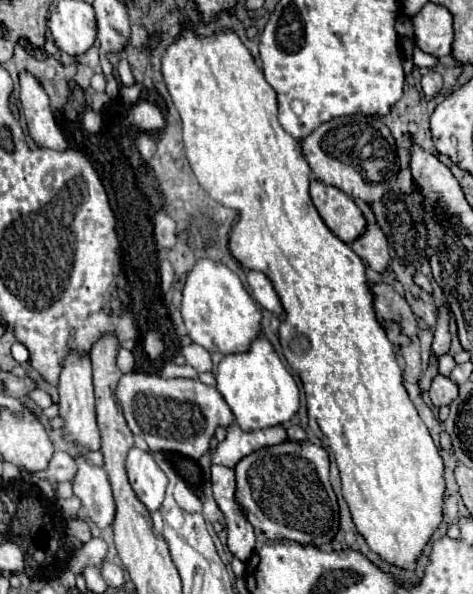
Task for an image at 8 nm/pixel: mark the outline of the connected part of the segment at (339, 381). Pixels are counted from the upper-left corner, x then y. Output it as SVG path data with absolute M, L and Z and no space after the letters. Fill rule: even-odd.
M183 31L183 37L173 43L167 49L167 55L163 57L163 65L161 65L167 89L173 97L173 103L181 115L183 121L183 141L185 141L185 149L187 149L187 159L191 163L191 169L197 177L197 181L201 183L201 187L221 205L237 209L239 213L239 223L233 227L231 237L229 237L229 249L233 253L233 257L247 269L255 269L255 271L263 271L273 287L279 293L279 299L283 303L285 309L285 321L279 327L279 339L281 339L281 347L283 347L283 355L287 357L289 365L293 367L293 371L299 375L303 389L305 389L305 397L307 397L307 413L309 413L309 427L313 429L313 433L317 437L321 437L321 441L325 445L329 445L335 453L335 461L341 473L341 483L343 483L343 497L349 503L351 509L351 517L353 523L357 527L357 531L363 535L363 539L367 541L369 549L373 553L377 553L385 563L391 563L399 569L407 569L407 571L415 571L417 561L427 545L427 541L433 537L433 533L441 527L443 523L443 493L445 493L445 479L443 479L443 457L439 453L439 449L435 447L429 429L425 427L425 423L419 419L417 409L413 407L409 393L403 387L403 377L401 377L401 367L397 363L397 351L391 345L391 341L385 335L385 329L379 325L375 311L373 311L373 297L367 289L367 277L365 277L365 265L361 263L361 259L357 257L357 253L345 243L341 241L321 219L319 211L315 209L311 195L309 195L309 179L311 179L311 169L305 163L305 155L303 155L303 147L301 141L295 139L293 135L289 135L277 115L279 115L279 107L277 107L277 93L273 91L273 87L265 81L263 71L255 65L255 61L251 59L249 49L239 41L239 37L235 33L217 33L213 37L195 37L191 31Z

